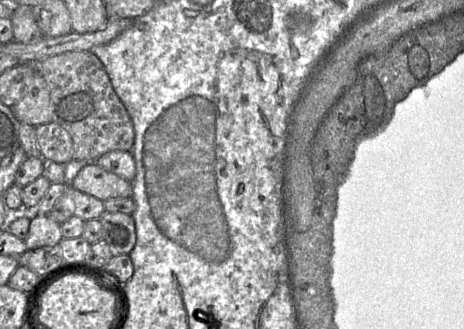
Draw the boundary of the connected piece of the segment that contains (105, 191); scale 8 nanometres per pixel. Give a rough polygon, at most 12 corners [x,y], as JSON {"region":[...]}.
{"region":[[95,162],[72,187],[101,201],[132,197],[131,182]]}

